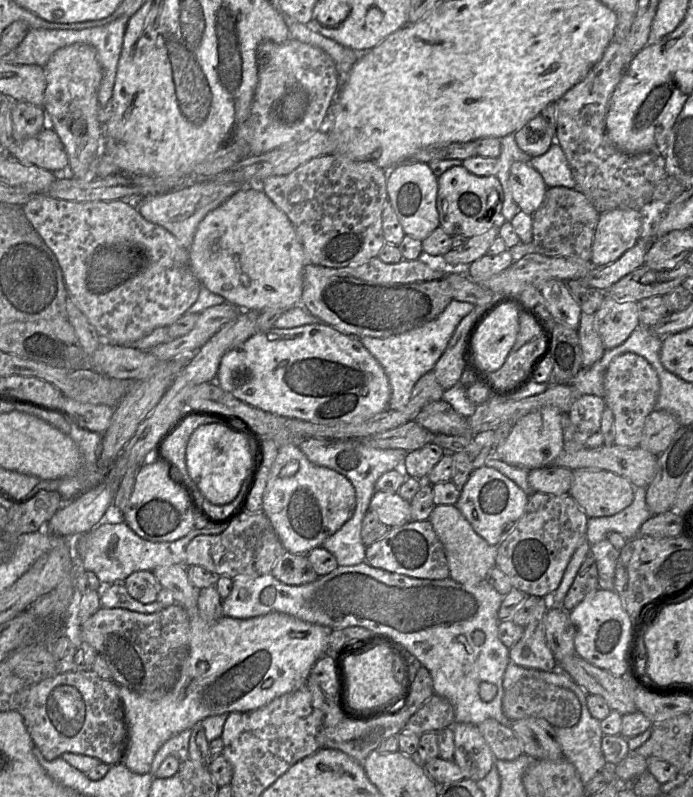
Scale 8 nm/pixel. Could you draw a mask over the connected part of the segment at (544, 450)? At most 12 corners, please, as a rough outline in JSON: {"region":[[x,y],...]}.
{"region":[[563,413],[521,417],[491,457],[526,470],[553,466]]}

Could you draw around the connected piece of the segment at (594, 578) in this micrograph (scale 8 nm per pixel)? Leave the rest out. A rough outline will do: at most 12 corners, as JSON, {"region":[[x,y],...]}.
{"region":[[589,551],[565,596],[570,612],[599,589]]}

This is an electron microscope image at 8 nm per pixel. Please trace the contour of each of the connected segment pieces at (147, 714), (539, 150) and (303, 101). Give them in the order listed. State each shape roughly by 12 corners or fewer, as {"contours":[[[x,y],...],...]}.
{"contours":[[[276,611],[187,615],[174,685],[118,686],[120,763],[306,685],[333,630]],[[538,114],[514,137],[523,152],[548,151],[555,129]],[[290,38],[257,48],[233,140],[257,156],[324,129],[332,58]]]}

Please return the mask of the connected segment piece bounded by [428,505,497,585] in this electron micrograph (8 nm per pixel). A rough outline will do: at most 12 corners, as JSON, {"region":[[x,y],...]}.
{"region":[[455,505],[428,520],[444,547],[449,577],[485,581],[497,546],[481,538]]}

